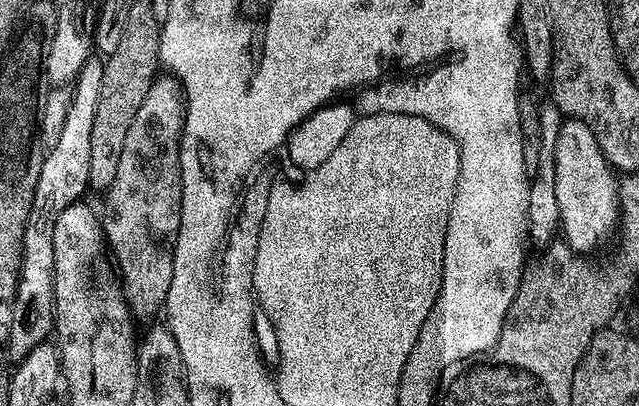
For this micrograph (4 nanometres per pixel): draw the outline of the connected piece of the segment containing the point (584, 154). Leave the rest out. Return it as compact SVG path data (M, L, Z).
M564 118L555 153L557 209L562 238L577 252L591 253L614 227L616 230L621 215L621 191L615 188L614 174L597 145L597 137L593 137L593 129L580 119Z

